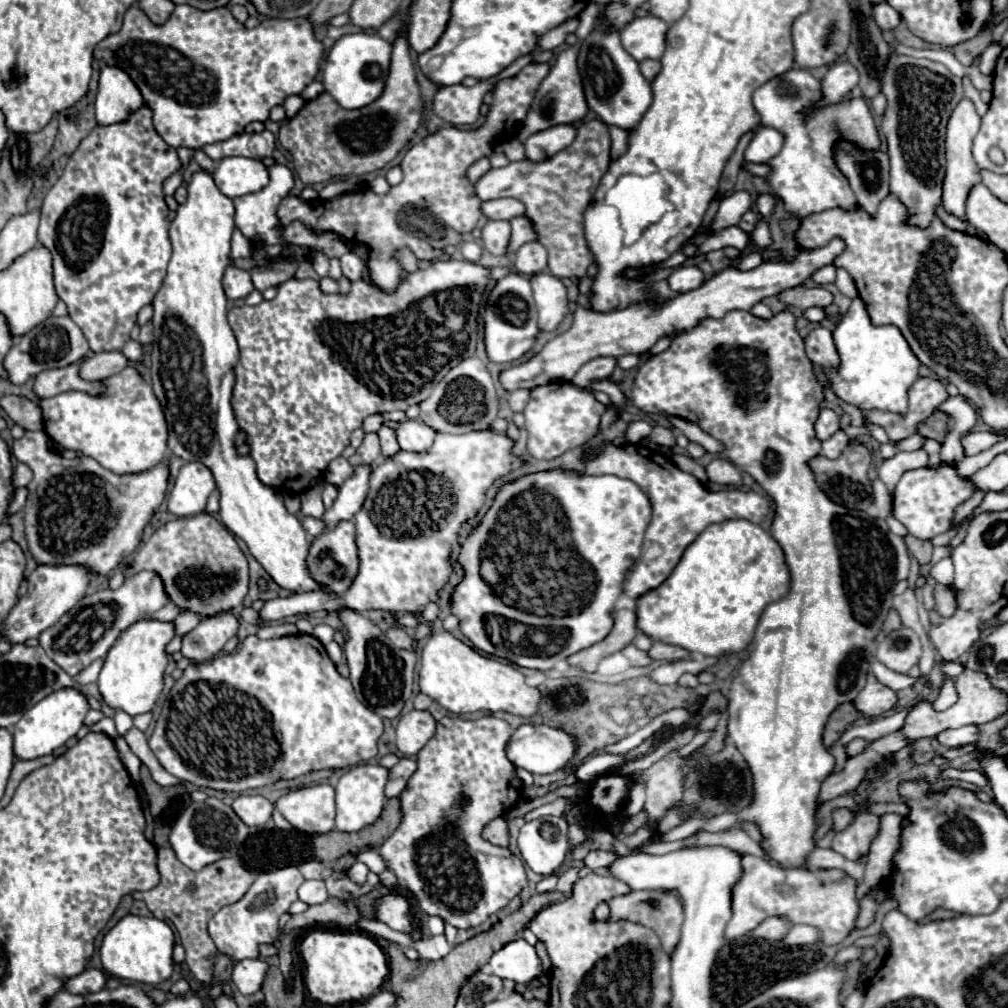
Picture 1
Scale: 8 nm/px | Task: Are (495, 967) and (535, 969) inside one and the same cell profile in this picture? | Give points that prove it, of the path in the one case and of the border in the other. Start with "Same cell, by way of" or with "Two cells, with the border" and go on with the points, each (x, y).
Same cell, by way of (496, 969)

